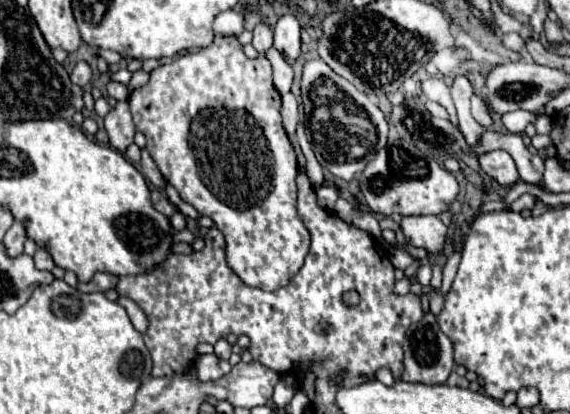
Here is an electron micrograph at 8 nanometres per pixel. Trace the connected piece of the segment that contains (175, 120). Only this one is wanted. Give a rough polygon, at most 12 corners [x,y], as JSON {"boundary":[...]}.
{"boundary":[[214,38],[130,94],[146,150],[278,290],[304,266],[270,62]]}

